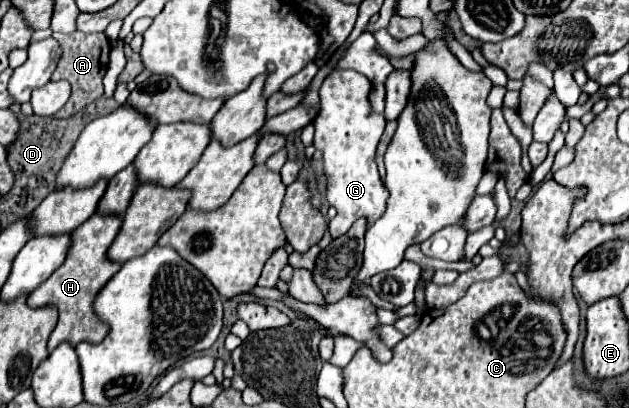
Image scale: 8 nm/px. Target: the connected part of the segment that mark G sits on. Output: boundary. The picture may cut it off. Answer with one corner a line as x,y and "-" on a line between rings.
355,70
331,72
319,90
321,112
313,120
315,126
313,146
323,154
323,174
327,178
327,202
337,210
337,216
331,218
329,222
331,238
345,234
347,228
357,218
367,218
367,226
371,226
379,218
379,214
385,212
389,192
375,164
375,148
385,130
385,116
371,112
367,98
369,90
371,90
369,78

